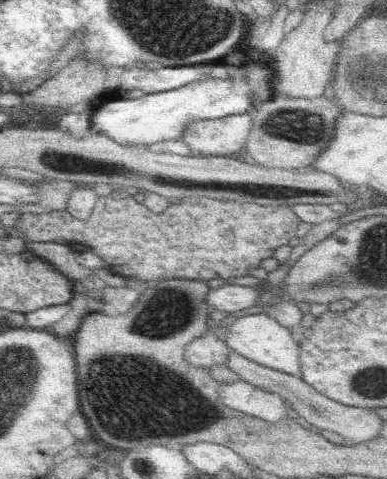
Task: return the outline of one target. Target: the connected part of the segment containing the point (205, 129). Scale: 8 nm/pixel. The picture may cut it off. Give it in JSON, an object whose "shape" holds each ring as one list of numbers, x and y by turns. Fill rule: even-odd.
{"shape":[[237,114,189,124,180,140,203,156,227,156,246,146,253,116]]}

